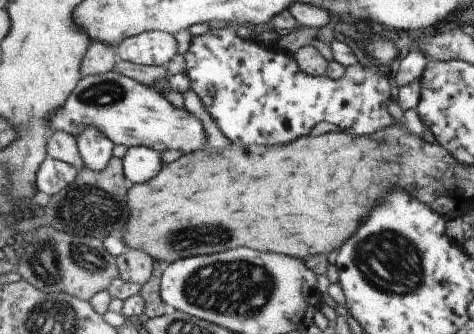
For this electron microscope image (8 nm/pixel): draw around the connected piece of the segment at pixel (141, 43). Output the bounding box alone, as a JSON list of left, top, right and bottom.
[115,31,179,67]

